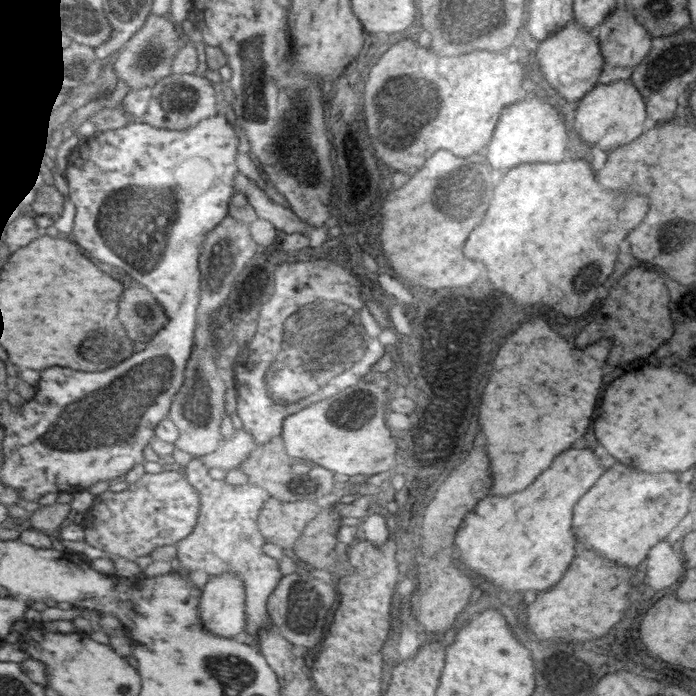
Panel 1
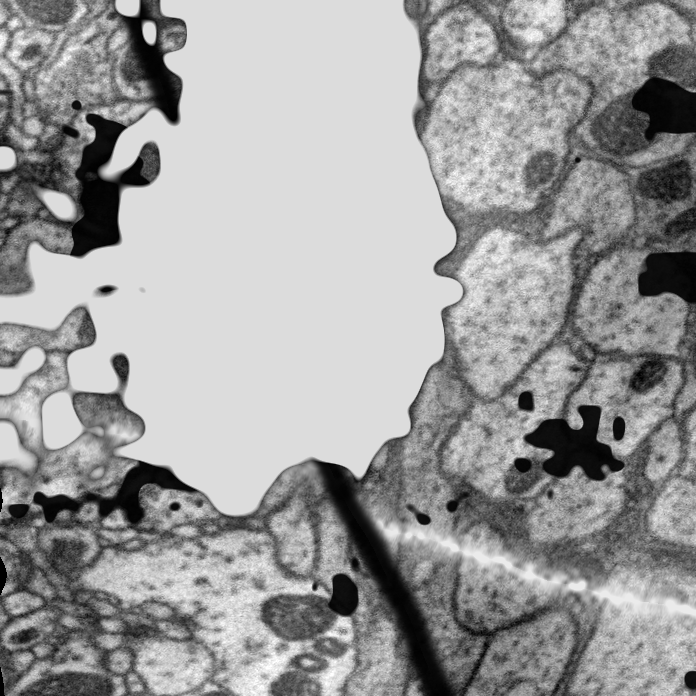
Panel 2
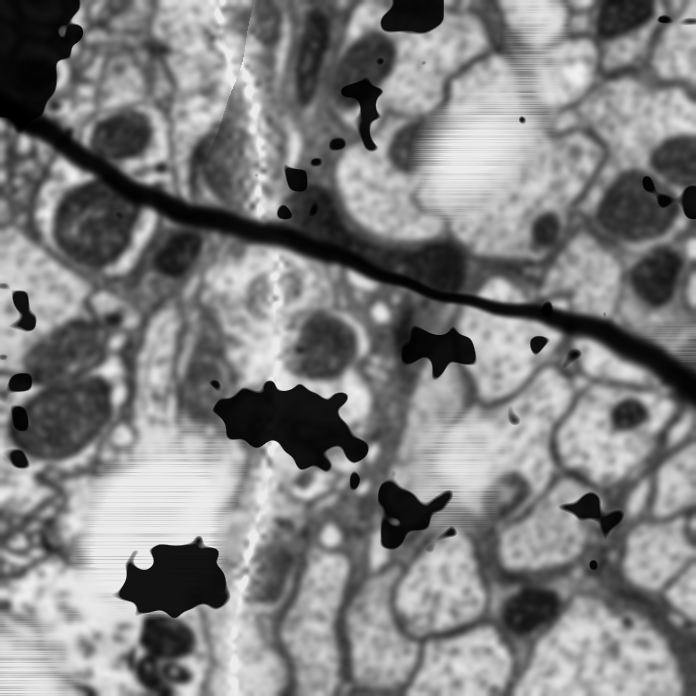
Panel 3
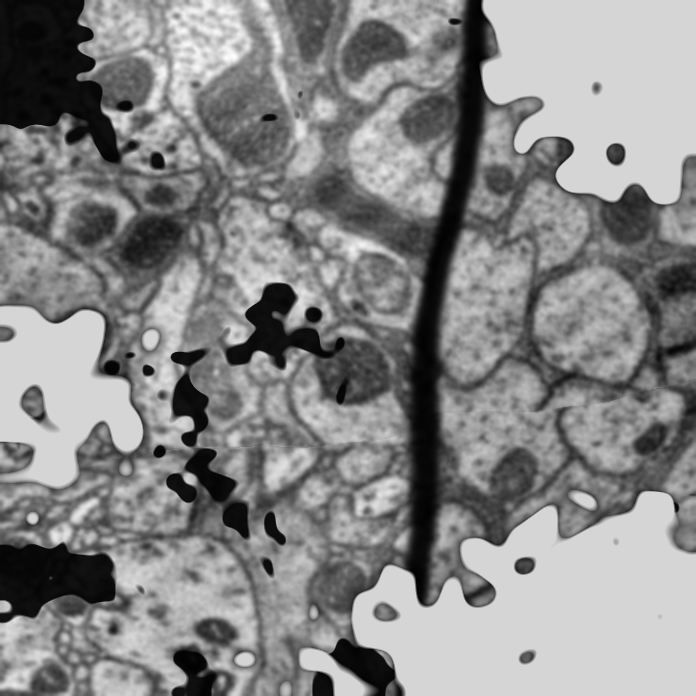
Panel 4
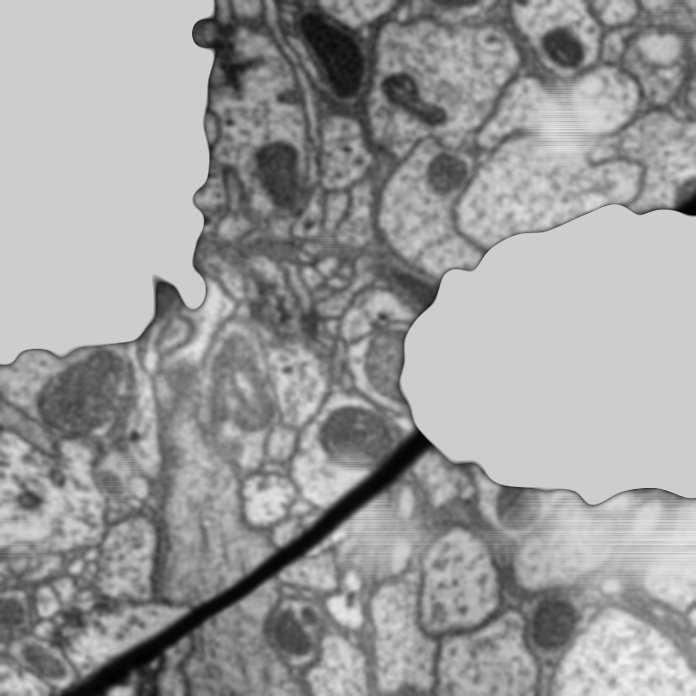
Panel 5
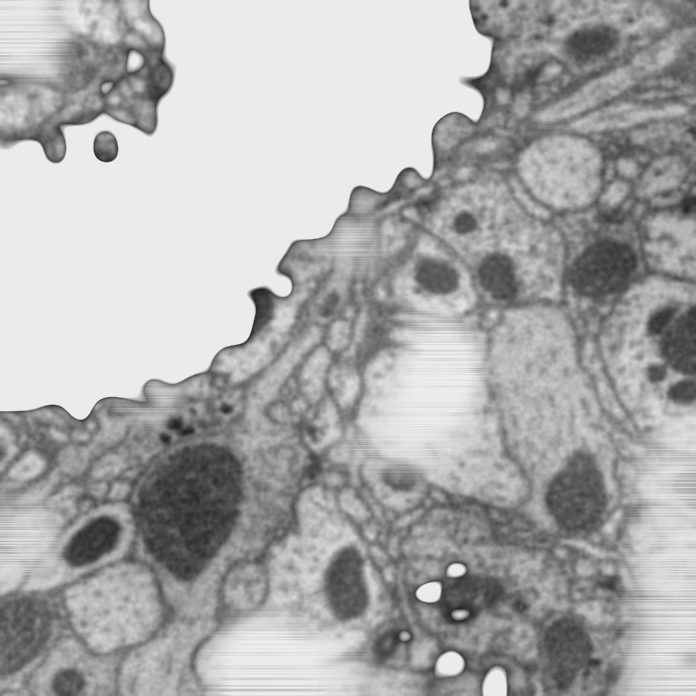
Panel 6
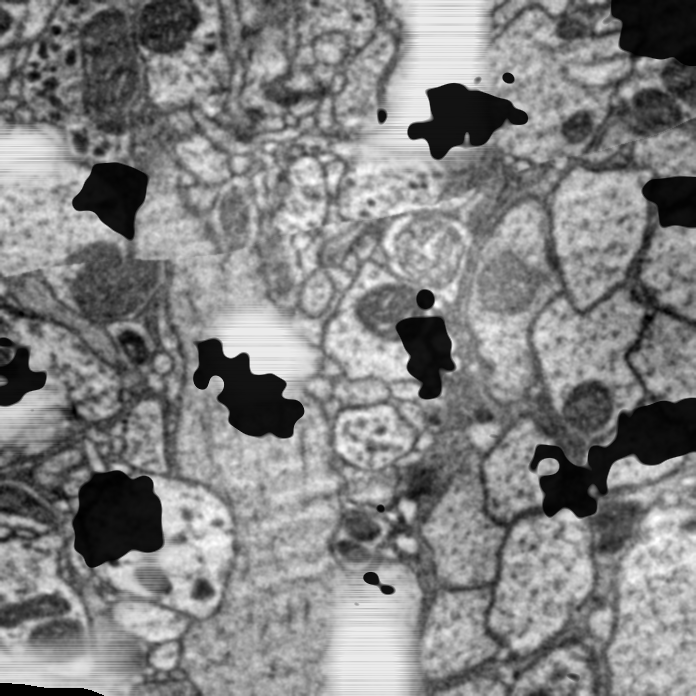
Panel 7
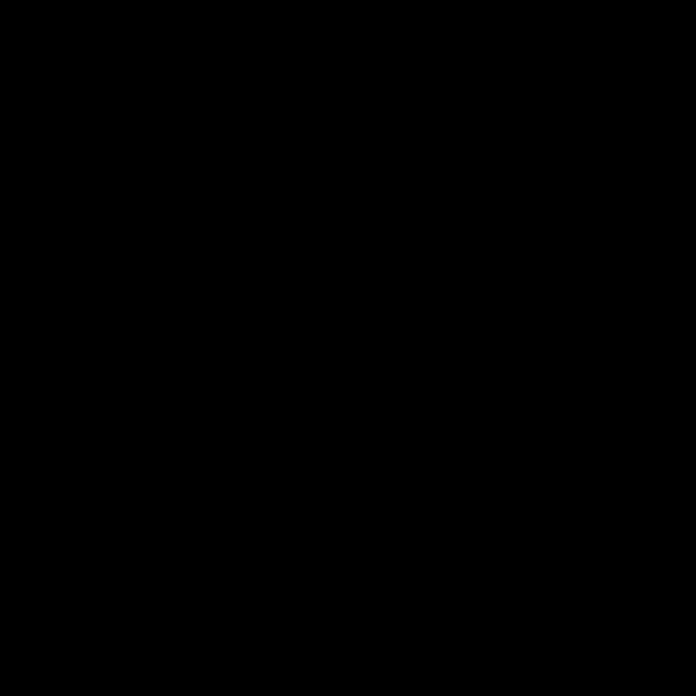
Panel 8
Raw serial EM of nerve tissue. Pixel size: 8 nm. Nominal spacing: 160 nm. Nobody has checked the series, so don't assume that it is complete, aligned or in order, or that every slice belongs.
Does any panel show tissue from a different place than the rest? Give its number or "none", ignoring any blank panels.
6

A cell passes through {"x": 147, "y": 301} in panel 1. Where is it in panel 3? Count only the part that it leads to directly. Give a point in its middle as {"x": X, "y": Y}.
{"x": 115, "y": 315}

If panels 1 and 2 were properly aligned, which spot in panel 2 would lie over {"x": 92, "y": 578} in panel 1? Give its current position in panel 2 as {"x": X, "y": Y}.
{"x": 138, "y": 563}

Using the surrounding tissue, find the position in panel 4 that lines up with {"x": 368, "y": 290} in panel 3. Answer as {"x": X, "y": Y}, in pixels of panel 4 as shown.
{"x": 375, "y": 313}

